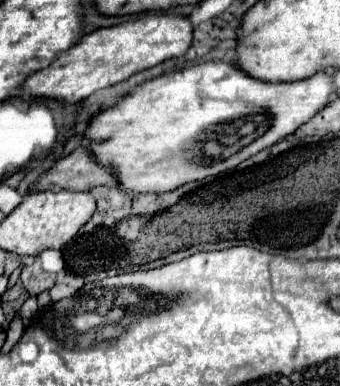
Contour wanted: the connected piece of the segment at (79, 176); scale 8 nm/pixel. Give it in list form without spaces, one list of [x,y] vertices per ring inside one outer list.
[[[86,147],[74,149],[68,157],[56,161],[46,173],[42,173],[30,191],[90,191],[98,185],[114,185],[116,177],[100,167]]]

